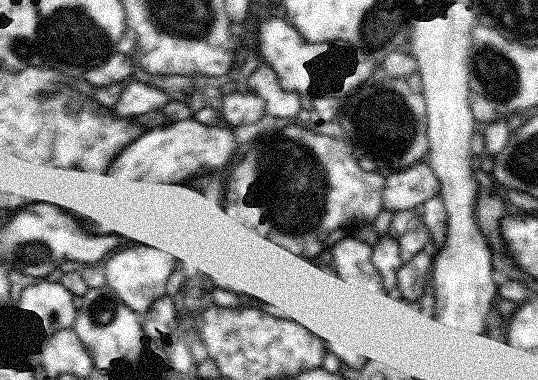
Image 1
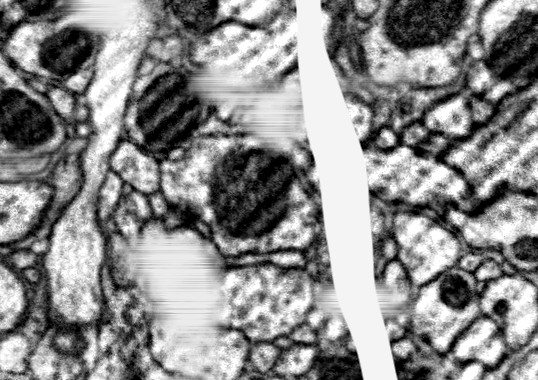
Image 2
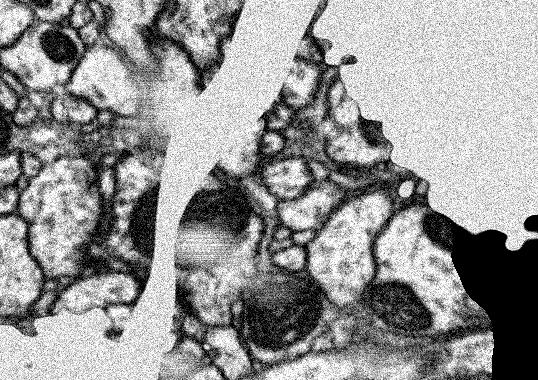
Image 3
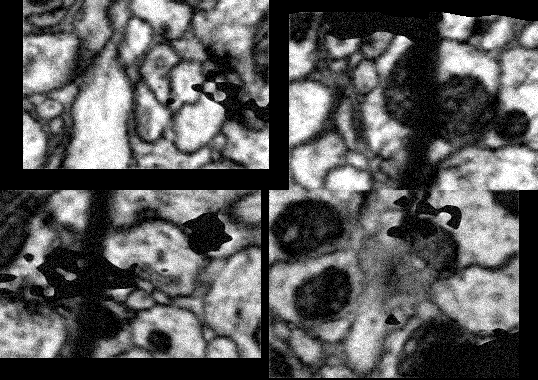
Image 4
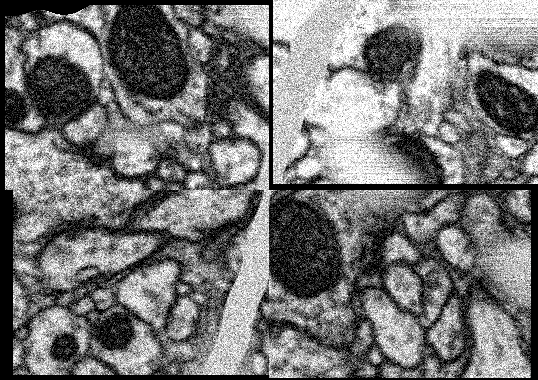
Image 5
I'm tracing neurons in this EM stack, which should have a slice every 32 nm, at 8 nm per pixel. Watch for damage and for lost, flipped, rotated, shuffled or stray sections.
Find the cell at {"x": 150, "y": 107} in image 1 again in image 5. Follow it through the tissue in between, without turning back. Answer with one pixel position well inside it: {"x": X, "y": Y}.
{"x": 134, "y": 155}

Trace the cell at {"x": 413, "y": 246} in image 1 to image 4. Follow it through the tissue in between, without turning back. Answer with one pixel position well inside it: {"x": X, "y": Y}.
{"x": 159, "y": 61}

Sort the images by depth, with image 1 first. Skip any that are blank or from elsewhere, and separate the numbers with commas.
1, 2, 3, 4, 5

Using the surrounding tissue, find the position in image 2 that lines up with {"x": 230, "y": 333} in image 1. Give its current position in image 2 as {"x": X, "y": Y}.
{"x": 286, "y": 293}

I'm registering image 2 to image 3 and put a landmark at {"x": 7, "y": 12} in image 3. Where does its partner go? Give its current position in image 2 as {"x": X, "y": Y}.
{"x": 485, "y": 344}

